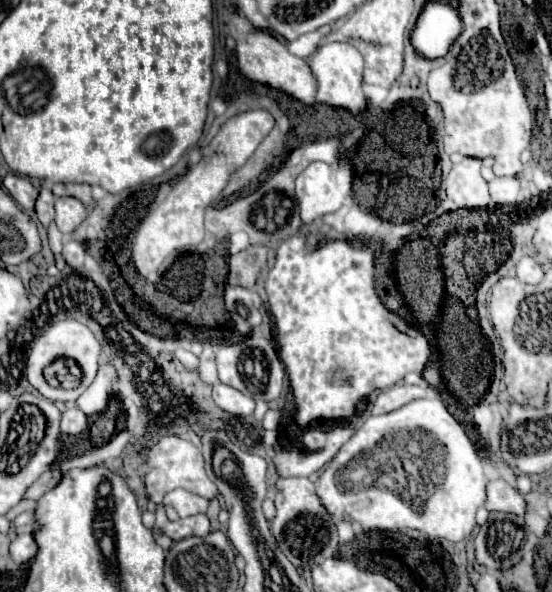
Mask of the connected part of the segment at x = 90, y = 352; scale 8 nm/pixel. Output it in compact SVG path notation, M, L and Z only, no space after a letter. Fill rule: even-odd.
M70 318L70 320L60 320L60 322L52 324L52 326L48 328L48 332L44 332L44 334L32 344L30 354L28 354L28 364L26 364L26 376L28 376L28 382L30 382L42 396L46 396L46 398L50 398L50 400L54 400L54 402L76 400L76 398L90 386L90 382L94 380L94 376L96 376L96 372L98 372L98 366L100 366L100 356L102 356L102 346L100 346L100 342L96 340L96 336L90 332L90 328L88 328L86 324L82 324L82 322L78 322L78 320L72 320L72 318ZM56 358L76 358L78 364L80 364L80 368L82 368L82 372L84 372L84 378L82 378L80 386L74 390L74 396L72 396L72 392L68 392L68 390L64 390L64 388L52 388L52 386L44 380L44 376L42 376L42 370L44 370L48 364L52 364Z

